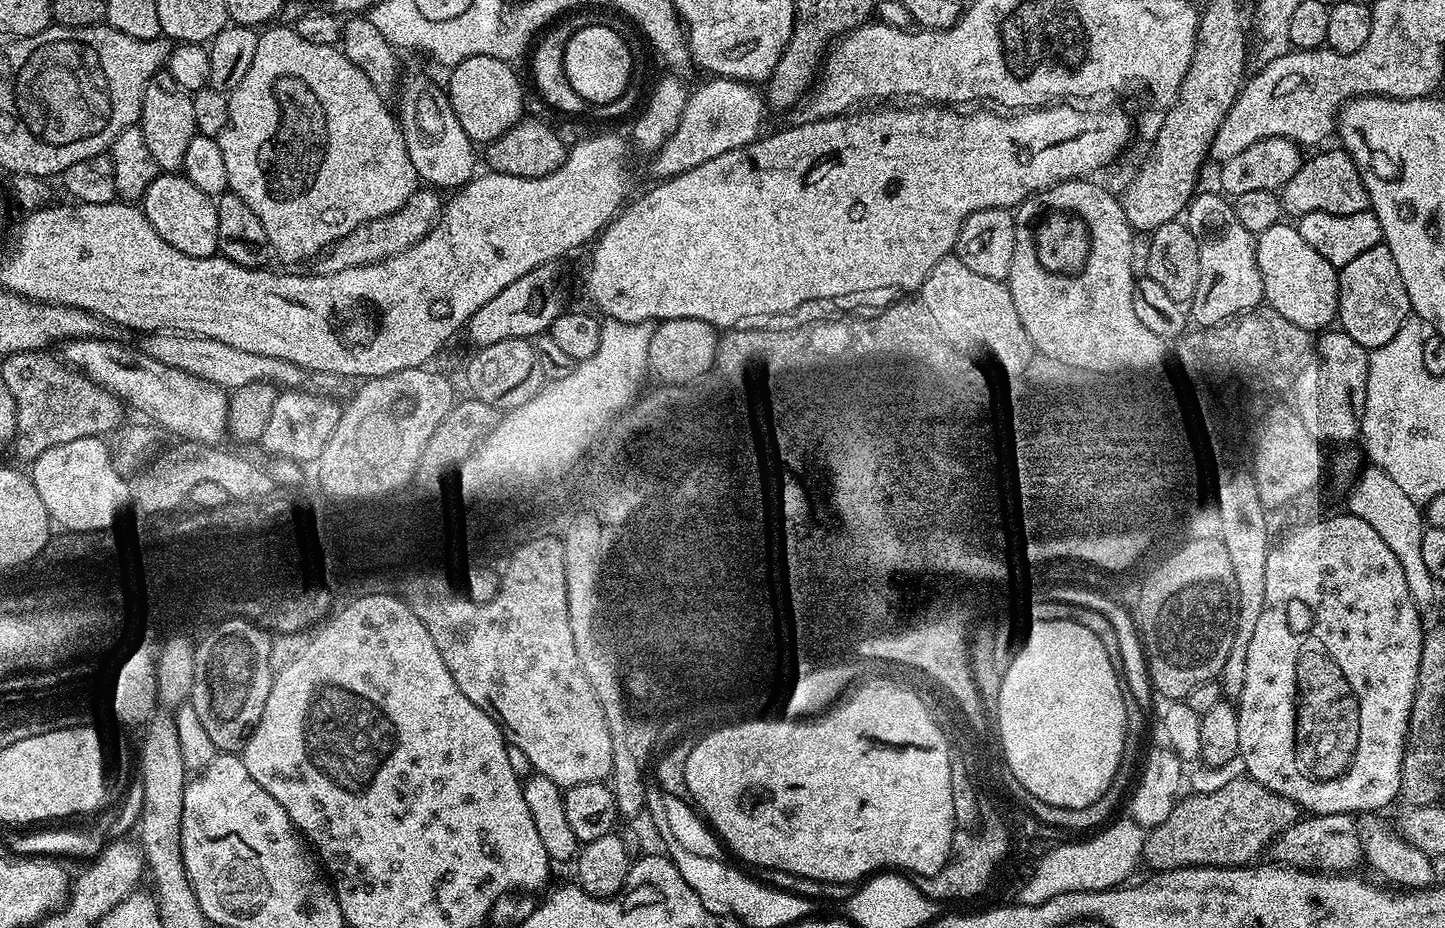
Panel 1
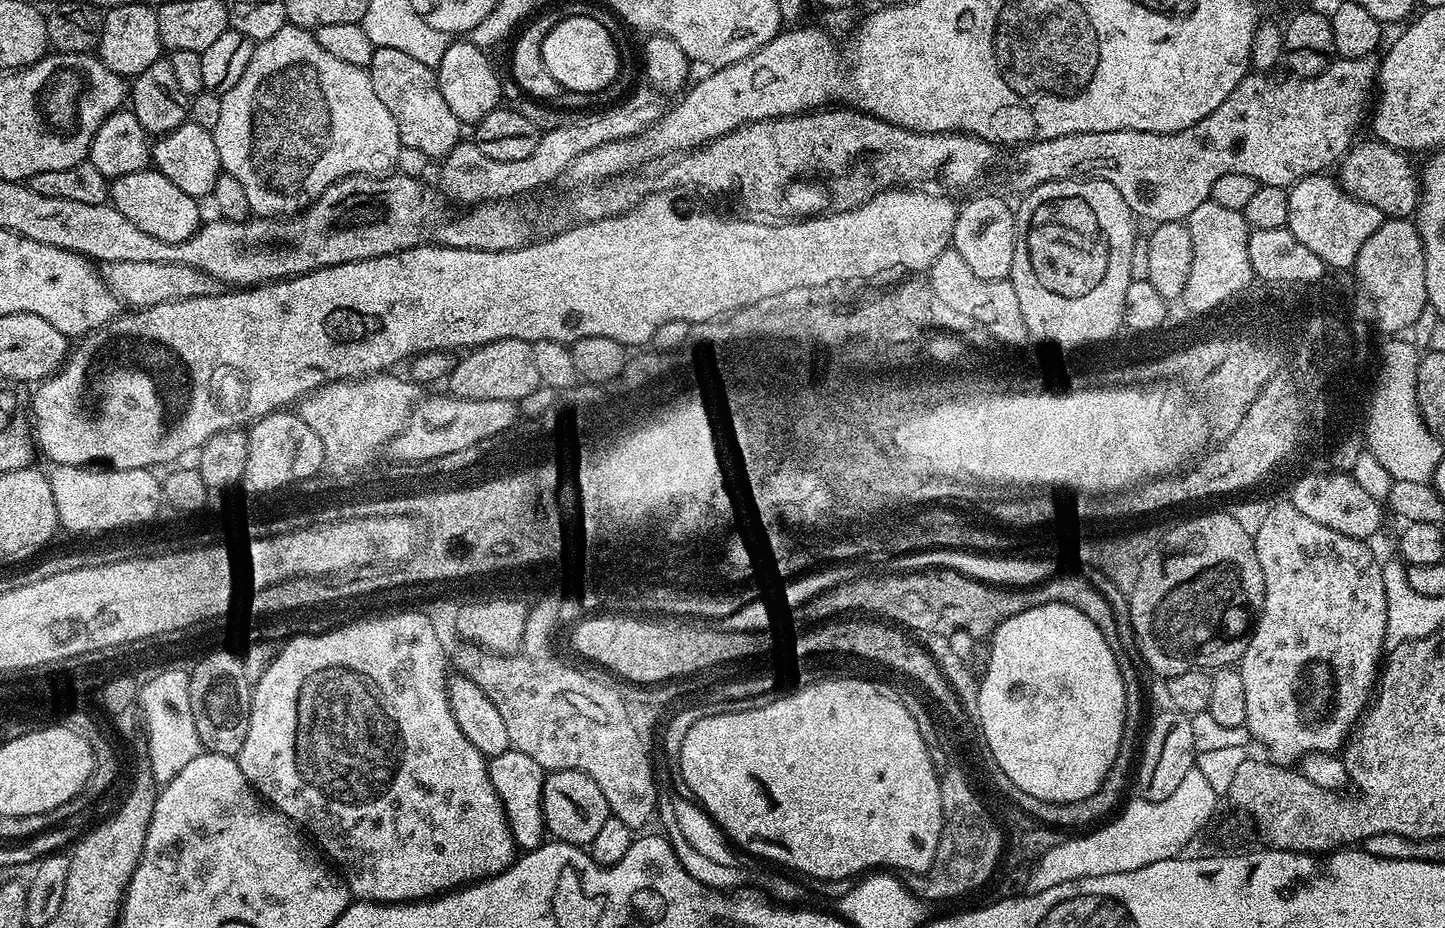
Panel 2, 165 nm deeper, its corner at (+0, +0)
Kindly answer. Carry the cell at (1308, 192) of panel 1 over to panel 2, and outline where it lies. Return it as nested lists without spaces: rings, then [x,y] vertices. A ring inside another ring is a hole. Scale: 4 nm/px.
[[[1375,138],[1357,139],[1339,161],[1338,179],[1346,194],[1366,202],[1366,206],[1378,206],[1386,218],[1408,218],[1420,203],[1420,176],[1412,173],[1407,155],[1398,148],[1391,148]]]

